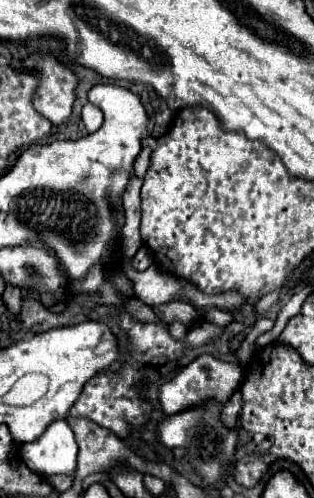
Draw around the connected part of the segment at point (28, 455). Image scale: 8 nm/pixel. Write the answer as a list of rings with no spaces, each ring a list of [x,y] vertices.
[[[55,420],[35,442],[19,446],[19,458],[29,470],[41,476],[71,474],[77,468],[77,442],[73,430],[63,424],[63,420]]]

